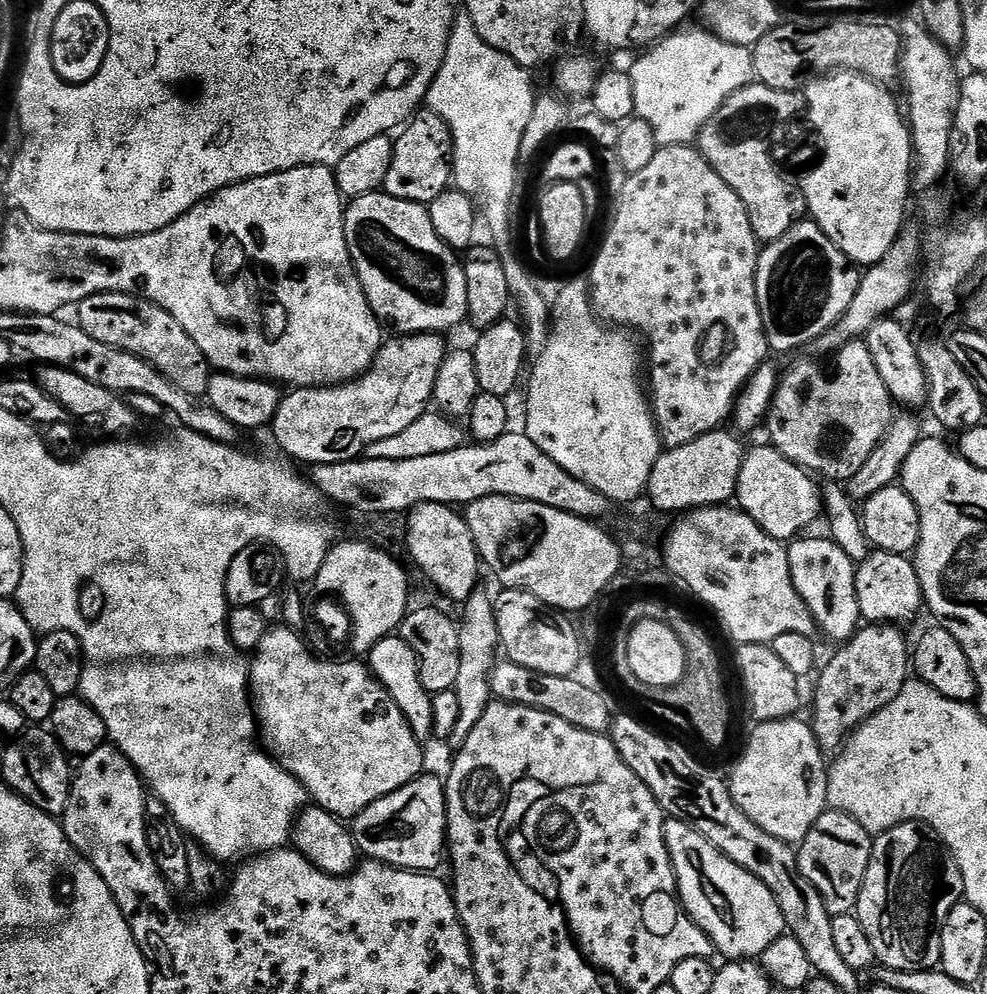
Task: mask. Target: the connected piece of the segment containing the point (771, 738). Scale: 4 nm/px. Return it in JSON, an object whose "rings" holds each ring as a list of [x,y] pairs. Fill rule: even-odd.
{"rings":[[[793,718],[791,720],[771,720],[765,724],[757,723],[756,729],[748,736],[748,745],[736,764],[736,769],[730,776],[730,787],[734,802],[766,834],[774,834],[774,838],[782,838],[782,842],[799,846],[810,834],[814,822],[829,807],[828,802],[828,768],[825,753],[816,736],[812,732],[811,723],[807,719]]]}

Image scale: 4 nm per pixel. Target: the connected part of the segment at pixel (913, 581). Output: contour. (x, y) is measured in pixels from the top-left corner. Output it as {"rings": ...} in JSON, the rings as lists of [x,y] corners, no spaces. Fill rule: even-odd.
{"rings":[[[879,550],[869,551],[865,560],[859,561],[856,570],[856,597],[860,607],[859,615],[865,616],[865,621],[874,624],[895,624],[905,626],[916,615],[919,614],[920,608],[925,607],[924,591],[920,588],[920,579],[916,573],[916,565],[907,555],[899,556],[893,552],[882,552]]]}

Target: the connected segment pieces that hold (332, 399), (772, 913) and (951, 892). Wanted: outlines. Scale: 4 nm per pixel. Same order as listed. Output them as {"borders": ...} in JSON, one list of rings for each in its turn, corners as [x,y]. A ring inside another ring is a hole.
{"borders":[[[[421,332],[418,336],[409,336],[407,334],[397,335],[396,340],[381,343],[380,353],[374,358],[374,362],[367,368],[366,371],[358,379],[350,380],[346,384],[335,384],[332,388],[297,388],[289,391],[281,399],[278,410],[274,414],[270,425],[270,433],[276,439],[276,444],[288,456],[293,456],[296,460],[301,460],[305,466],[313,464],[333,464],[334,462],[346,462],[347,460],[354,460],[363,457],[367,453],[370,446],[374,446],[374,442],[382,442],[382,438],[394,438],[394,434],[402,434],[402,430],[406,430],[406,426],[410,426],[414,422],[418,422],[418,418],[423,416],[425,412],[429,411],[430,405],[433,403],[433,396],[435,394],[435,379],[438,378],[439,367],[446,355],[446,347],[439,335],[431,332]]],[[[665,819],[664,837],[674,866],[678,899],[688,911],[689,918],[710,937],[713,949],[725,956],[723,958],[725,961],[755,961],[766,950],[766,946],[770,946],[770,942],[785,935],[782,910],[778,910],[774,894],[770,894],[770,890],[761,880],[754,878],[750,870],[742,870],[738,862],[723,856],[701,832],[681,820]]],[[[908,820],[875,837],[870,866],[862,882],[854,914],[862,922],[862,930],[866,930],[874,946],[876,959],[883,967],[917,972],[927,968],[935,969],[939,965],[941,919],[963,900],[962,870],[958,870],[956,859],[944,841],[927,824],[922,824],[919,820]]]]}

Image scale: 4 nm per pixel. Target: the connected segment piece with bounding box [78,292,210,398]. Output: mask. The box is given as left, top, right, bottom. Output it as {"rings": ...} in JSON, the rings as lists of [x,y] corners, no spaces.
{"rings":[[[96,292],[80,303],[78,312],[79,326],[90,334],[90,338],[110,348],[140,356],[186,394],[200,398],[207,393],[210,365],[190,334],[186,334],[186,330],[182,330],[166,310],[125,292]]]}

